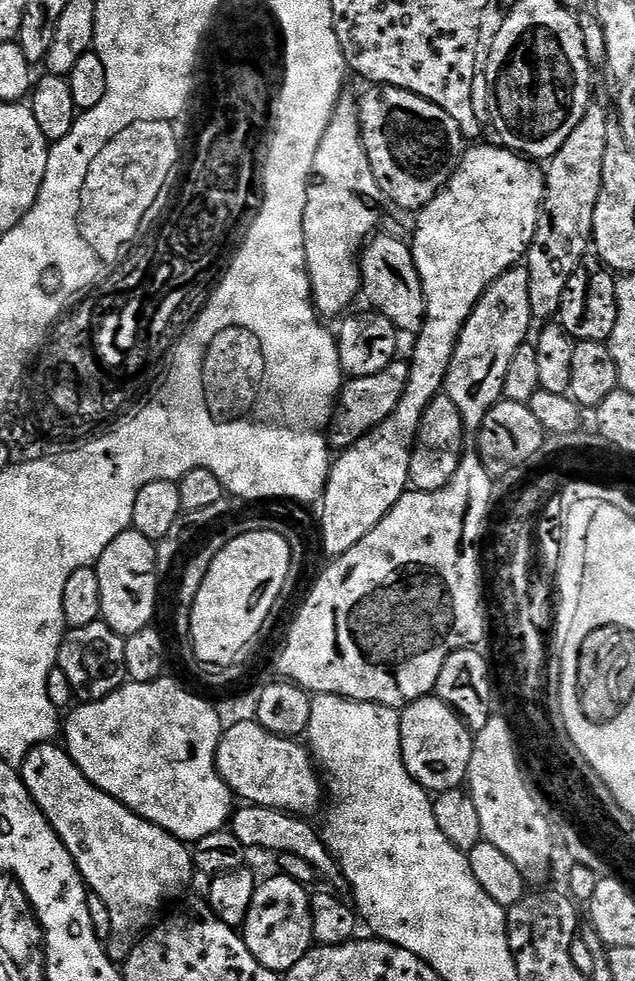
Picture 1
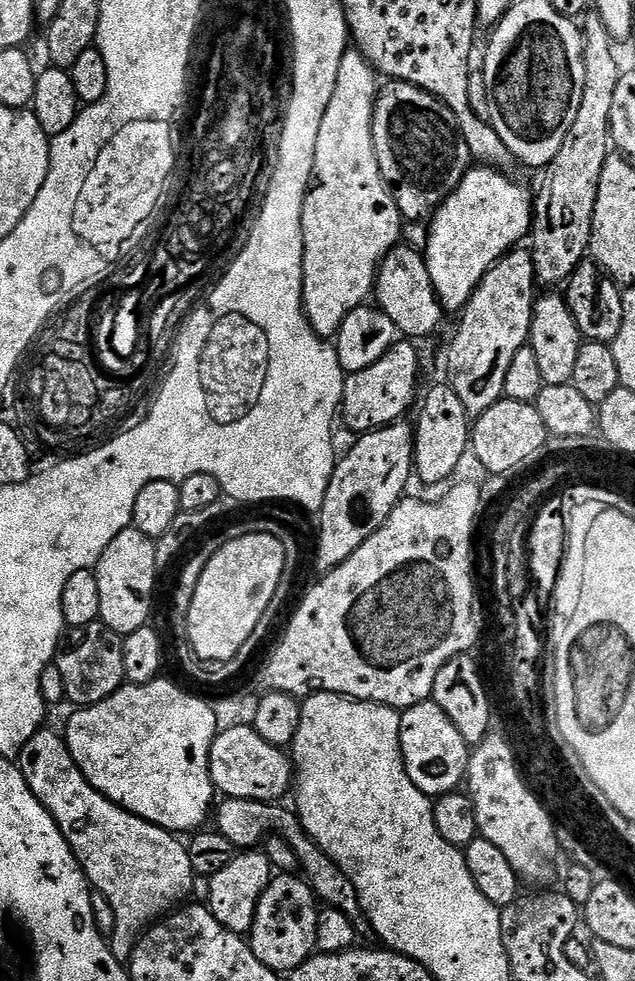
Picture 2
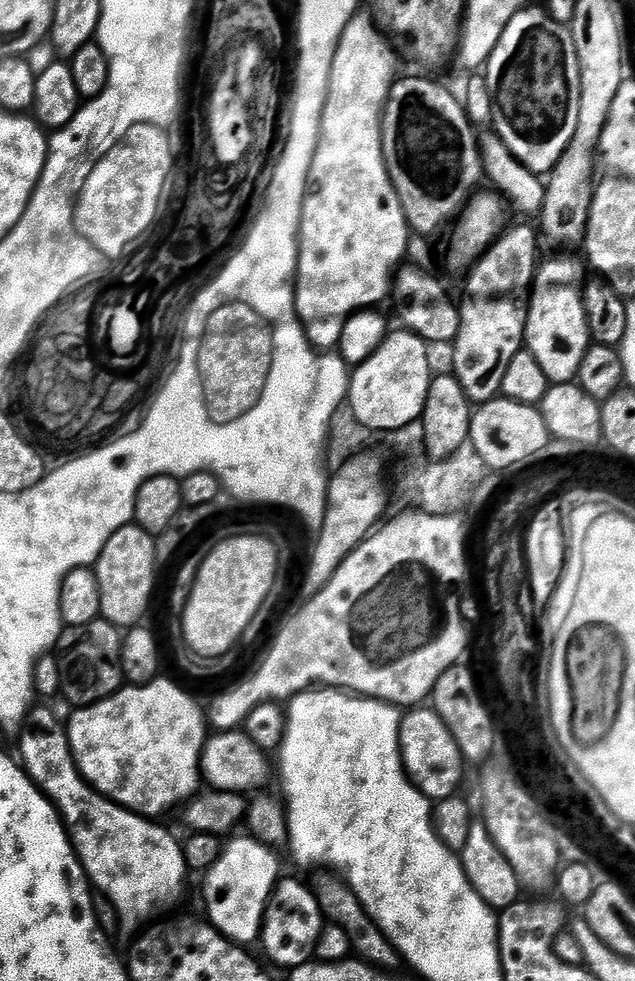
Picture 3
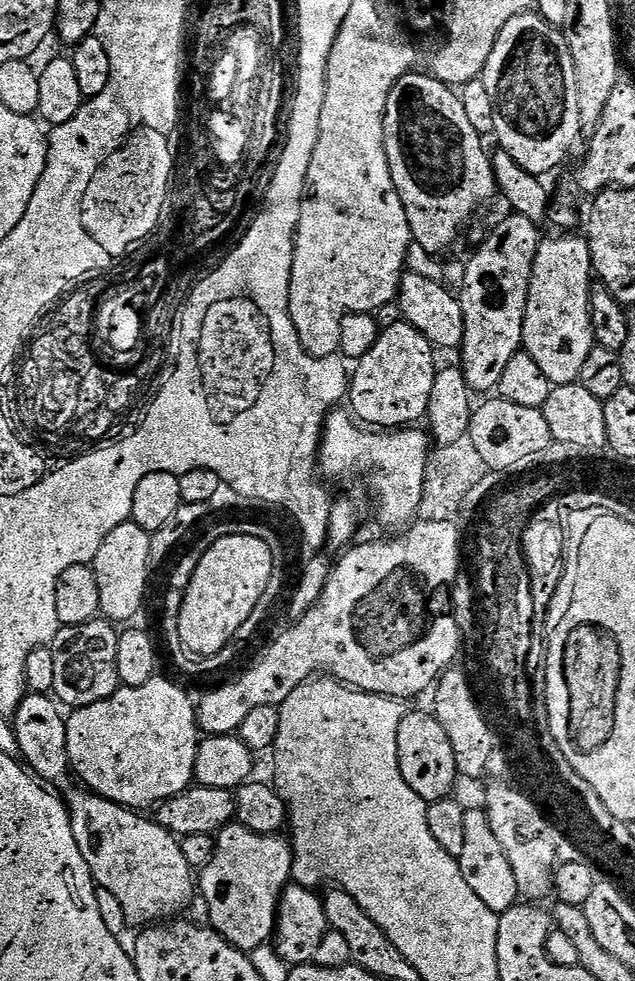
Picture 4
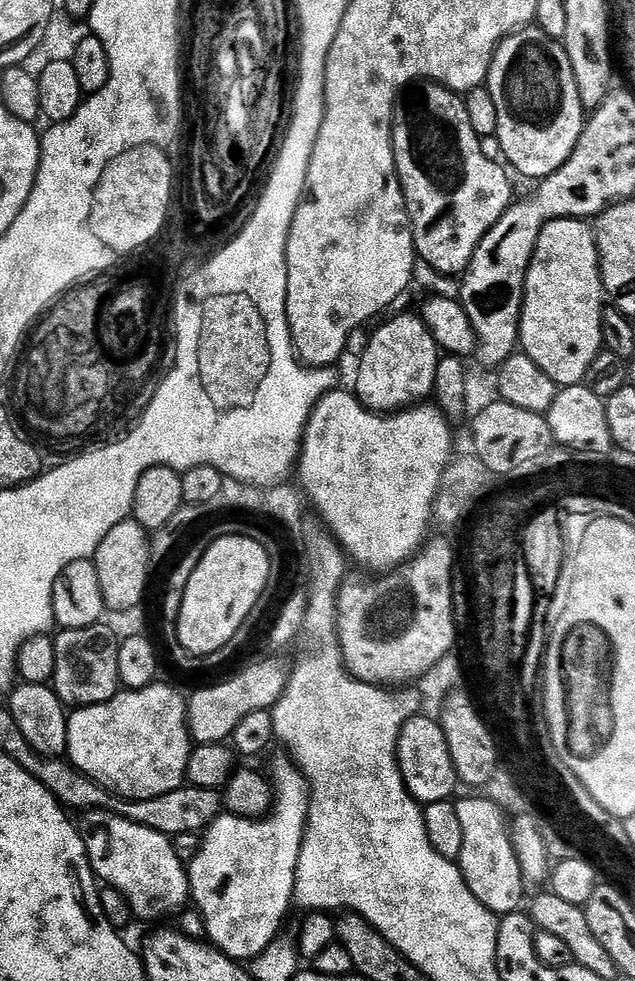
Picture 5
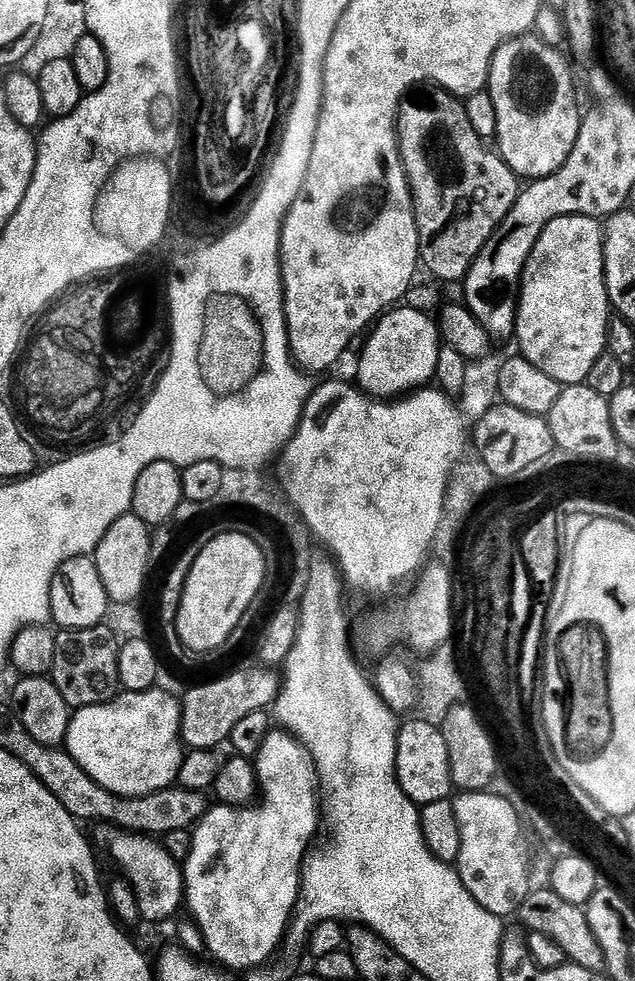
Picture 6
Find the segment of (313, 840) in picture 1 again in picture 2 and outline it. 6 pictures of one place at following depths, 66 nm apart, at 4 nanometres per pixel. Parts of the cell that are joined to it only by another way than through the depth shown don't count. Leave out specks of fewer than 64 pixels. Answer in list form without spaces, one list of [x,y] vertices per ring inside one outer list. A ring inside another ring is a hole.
[[[233,796],[221,799],[214,808],[215,831],[228,838],[236,850],[252,850],[263,845],[273,834],[281,836],[294,850],[297,861],[302,865],[303,879],[312,888],[317,901],[323,902],[329,908],[342,910],[342,914],[350,917],[358,930],[367,929],[368,920],[361,913],[354,882],[346,878],[346,874],[334,862],[334,858],[330,858],[330,854],[326,854],[308,837],[295,811],[291,807],[279,808],[280,806],[279,803],[267,800],[247,800]]]

